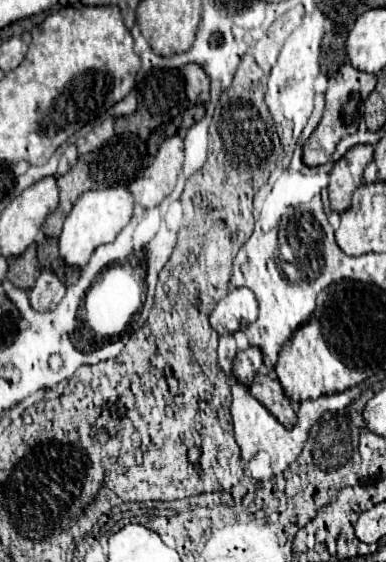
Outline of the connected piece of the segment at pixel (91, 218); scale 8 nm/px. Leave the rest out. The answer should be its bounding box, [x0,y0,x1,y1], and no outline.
[59,187,133,267]

